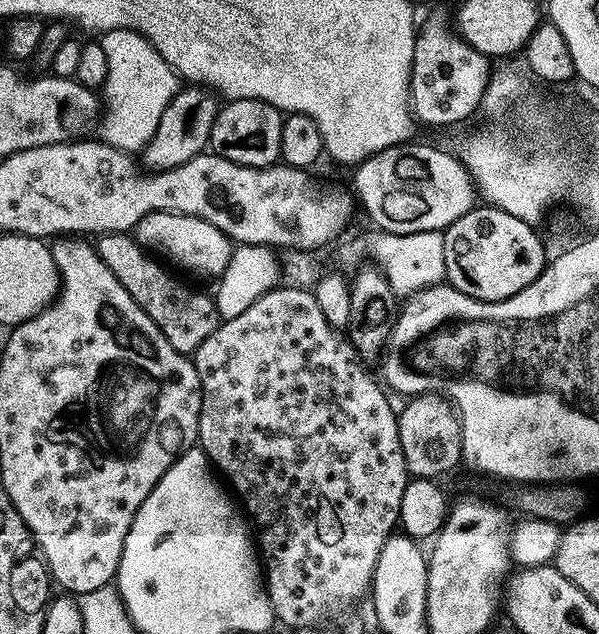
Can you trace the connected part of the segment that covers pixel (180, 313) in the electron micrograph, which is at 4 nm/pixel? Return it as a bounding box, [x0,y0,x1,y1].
[94,233,222,355]

